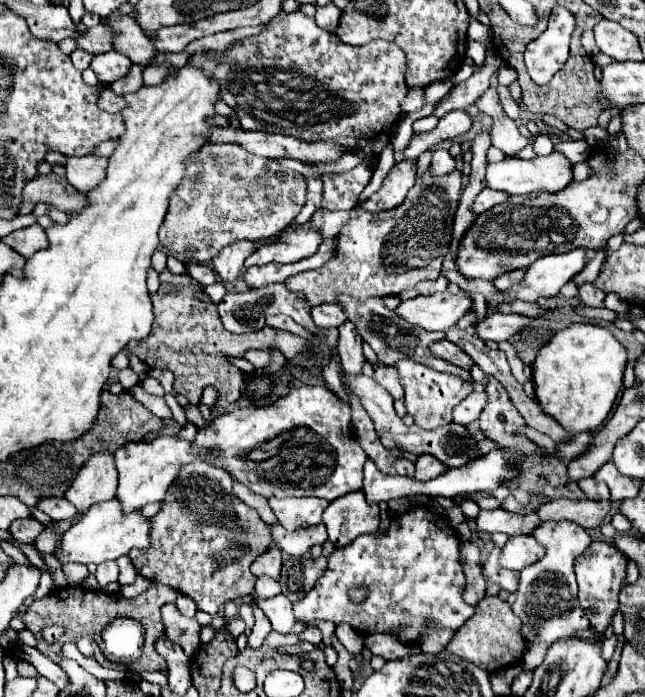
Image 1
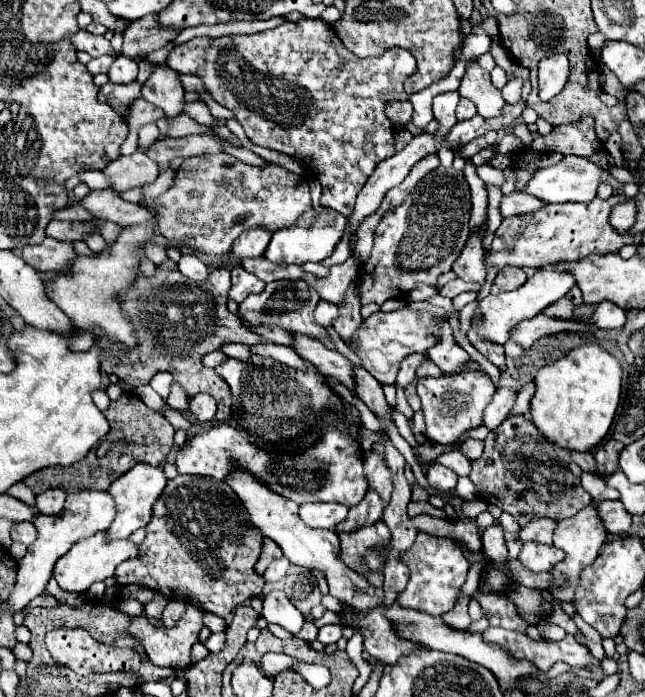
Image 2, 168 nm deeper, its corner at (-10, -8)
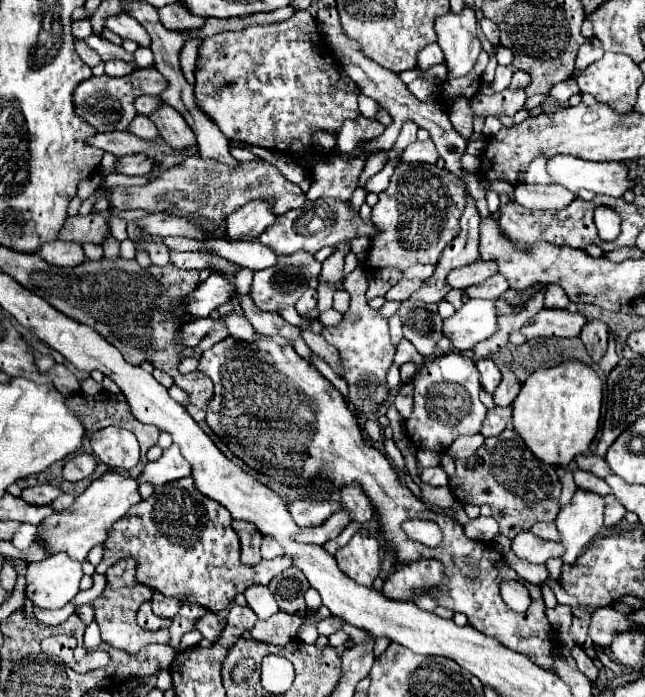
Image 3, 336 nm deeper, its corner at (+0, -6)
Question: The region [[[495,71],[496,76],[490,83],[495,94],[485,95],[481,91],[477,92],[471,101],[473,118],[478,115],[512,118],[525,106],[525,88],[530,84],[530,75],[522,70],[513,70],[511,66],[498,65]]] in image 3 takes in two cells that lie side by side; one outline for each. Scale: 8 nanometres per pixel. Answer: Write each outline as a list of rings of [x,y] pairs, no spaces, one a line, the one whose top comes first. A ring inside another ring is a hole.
[[[498,65],[495,71],[496,76],[494,76],[494,80],[490,83],[490,87],[492,87],[491,89],[494,93],[500,93],[510,86],[515,70],[511,66],[503,67]]]
[[[515,70],[512,76],[510,86],[500,93],[494,95],[485,95],[481,91],[477,92],[472,98],[471,108],[473,118],[478,115],[484,117],[508,116],[512,118],[525,106],[527,95],[525,88],[530,84],[531,78],[528,73],[522,70]]]

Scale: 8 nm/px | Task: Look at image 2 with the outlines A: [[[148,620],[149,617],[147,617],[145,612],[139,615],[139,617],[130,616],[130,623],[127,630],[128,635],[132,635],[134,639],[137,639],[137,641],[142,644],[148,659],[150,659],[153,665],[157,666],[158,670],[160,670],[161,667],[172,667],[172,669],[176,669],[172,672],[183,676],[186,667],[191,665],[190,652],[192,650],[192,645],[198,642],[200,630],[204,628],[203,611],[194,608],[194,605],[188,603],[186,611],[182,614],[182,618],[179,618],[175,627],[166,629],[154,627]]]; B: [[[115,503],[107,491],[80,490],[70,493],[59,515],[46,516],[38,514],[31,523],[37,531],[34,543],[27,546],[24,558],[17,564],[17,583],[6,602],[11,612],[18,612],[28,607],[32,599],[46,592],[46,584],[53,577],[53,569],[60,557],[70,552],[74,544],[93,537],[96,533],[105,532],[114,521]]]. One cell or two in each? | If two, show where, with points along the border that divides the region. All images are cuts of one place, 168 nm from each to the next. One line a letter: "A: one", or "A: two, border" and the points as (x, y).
A: one
B: one

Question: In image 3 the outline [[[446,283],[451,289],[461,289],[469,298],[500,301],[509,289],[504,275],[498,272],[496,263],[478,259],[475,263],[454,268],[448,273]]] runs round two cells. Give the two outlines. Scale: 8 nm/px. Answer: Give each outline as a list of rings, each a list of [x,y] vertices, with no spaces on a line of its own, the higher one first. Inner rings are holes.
[[[478,259],[475,263],[452,269],[452,271],[448,273],[446,283],[451,289],[461,289],[465,291],[467,287],[479,285],[483,283],[484,280],[492,278],[492,275],[495,275],[496,272],[498,272],[496,263]]]
[[[496,272],[495,275],[492,275],[492,278],[484,280],[484,282],[479,285],[467,287],[464,292],[469,298],[494,299],[500,301],[508,289],[509,283],[504,275]]]

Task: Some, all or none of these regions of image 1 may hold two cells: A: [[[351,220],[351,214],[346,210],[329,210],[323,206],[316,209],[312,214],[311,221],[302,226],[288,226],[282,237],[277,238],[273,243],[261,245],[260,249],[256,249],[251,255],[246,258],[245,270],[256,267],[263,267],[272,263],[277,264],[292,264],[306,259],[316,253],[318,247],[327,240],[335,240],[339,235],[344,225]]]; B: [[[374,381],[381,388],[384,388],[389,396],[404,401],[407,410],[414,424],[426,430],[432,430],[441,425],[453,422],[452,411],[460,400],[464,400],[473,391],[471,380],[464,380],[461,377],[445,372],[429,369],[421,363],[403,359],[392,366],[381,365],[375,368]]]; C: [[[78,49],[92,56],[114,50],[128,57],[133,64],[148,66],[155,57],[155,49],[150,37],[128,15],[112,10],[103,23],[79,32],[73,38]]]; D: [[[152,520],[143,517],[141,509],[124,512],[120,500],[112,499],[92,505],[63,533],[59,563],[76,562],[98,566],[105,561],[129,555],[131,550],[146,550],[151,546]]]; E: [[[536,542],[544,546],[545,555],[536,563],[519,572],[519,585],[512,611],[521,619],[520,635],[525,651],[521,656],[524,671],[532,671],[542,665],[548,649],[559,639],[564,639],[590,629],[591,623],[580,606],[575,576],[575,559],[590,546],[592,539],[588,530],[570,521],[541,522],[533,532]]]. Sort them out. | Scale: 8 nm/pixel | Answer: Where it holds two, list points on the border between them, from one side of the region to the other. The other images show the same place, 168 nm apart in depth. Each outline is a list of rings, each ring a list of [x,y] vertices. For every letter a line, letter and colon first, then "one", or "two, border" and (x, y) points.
A: two, border (308, 223), (308, 227), (316, 231), (323, 240)
B: two, border (392, 366), (401, 384), (403, 398)
C: two, border (102, 24), (109, 30), (112, 36), (113, 49)
D: one
E: one

